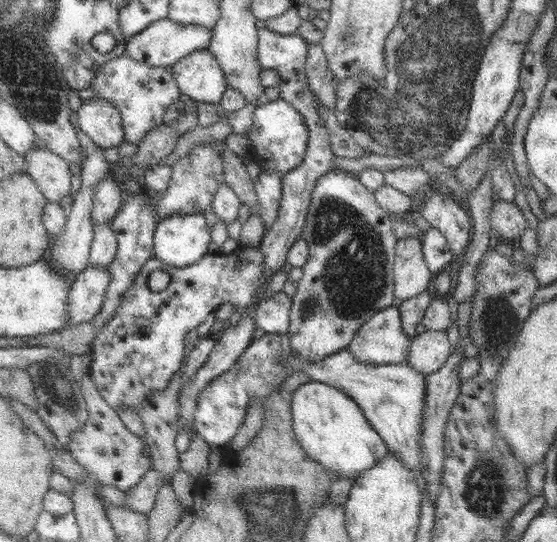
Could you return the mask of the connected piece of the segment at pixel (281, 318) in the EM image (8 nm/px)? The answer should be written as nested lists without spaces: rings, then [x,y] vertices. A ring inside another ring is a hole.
[[[281,292],[268,300],[264,300],[261,306],[254,309],[252,313],[250,313],[247,308],[240,308],[240,310],[244,311],[242,316],[256,315],[256,325],[258,325],[258,327],[265,333],[289,334],[293,305],[293,298],[290,298],[286,292]]]

